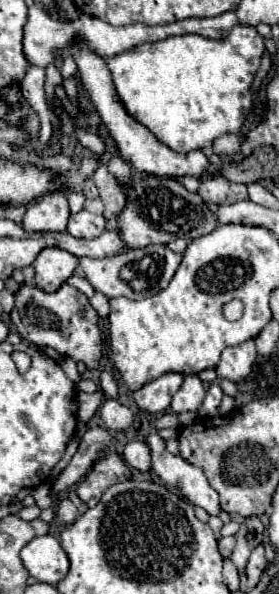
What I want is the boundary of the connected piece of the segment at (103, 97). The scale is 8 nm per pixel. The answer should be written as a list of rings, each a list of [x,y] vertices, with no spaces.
[[[74,39],[72,45],[68,47],[70,49],[70,55],[74,57],[76,65],[78,65],[78,73],[80,73],[80,79],[84,83],[84,87],[88,89],[90,93],[90,99],[98,111],[98,115],[102,117],[106,129],[110,131],[110,135],[114,137],[116,145],[118,145],[118,151],[120,155],[136,169],[136,171],[142,171],[142,173],[148,173],[148,175],[158,175],[158,177],[184,177],[184,175],[192,175],[192,177],[212,177],[208,173],[208,159],[202,151],[190,151],[188,155],[184,153],[176,153],[172,151],[170,147],[166,147],[164,143],[160,143],[154,133],[144,127],[142,123],[138,123],[122,105],[122,101],[118,99],[116,95],[116,87],[114,87],[114,81],[112,81],[112,75],[110,75],[110,69],[106,65],[106,59],[100,57],[98,53],[94,53],[90,49],[90,45],[82,39]]]

